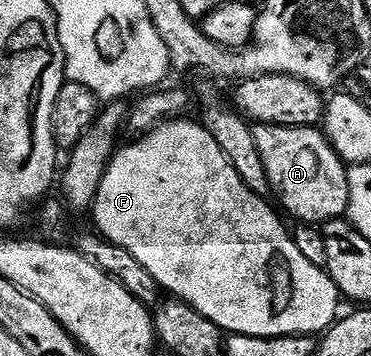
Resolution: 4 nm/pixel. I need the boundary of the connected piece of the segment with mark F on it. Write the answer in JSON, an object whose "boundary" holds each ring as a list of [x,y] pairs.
{"boundary":[[[171,118],[159,126],[155,126],[142,137],[136,138],[134,140],[136,143],[131,144],[124,151],[123,148],[116,150],[115,158],[107,166],[107,172],[101,181],[101,189],[95,198],[93,216],[95,215],[95,223],[99,226],[98,234],[109,240],[110,243],[121,245],[121,249],[125,249],[133,257],[137,257],[137,261],[141,261],[141,265],[145,265],[145,269],[149,269],[149,273],[153,273],[160,288],[168,296],[181,299],[193,309],[197,309],[197,313],[209,317],[209,321],[216,323],[220,331],[224,333],[276,339],[286,335],[315,337],[326,332],[340,314],[341,296],[337,285],[328,277],[324,268],[309,265],[309,261],[305,261],[305,256],[297,250],[289,227],[287,231],[286,225],[279,220],[280,212],[274,206],[271,208],[266,203],[268,200],[264,196],[258,195],[246,187],[245,181],[241,181],[241,177],[237,177],[237,169],[233,169],[229,157],[225,157],[221,145],[217,145],[217,141],[213,141],[213,137],[207,132],[202,122],[195,120],[194,123],[189,118]]]}

